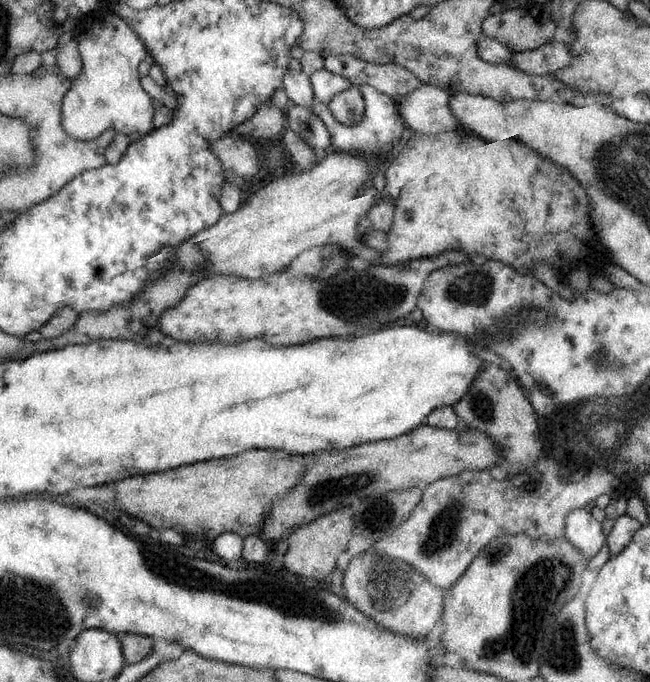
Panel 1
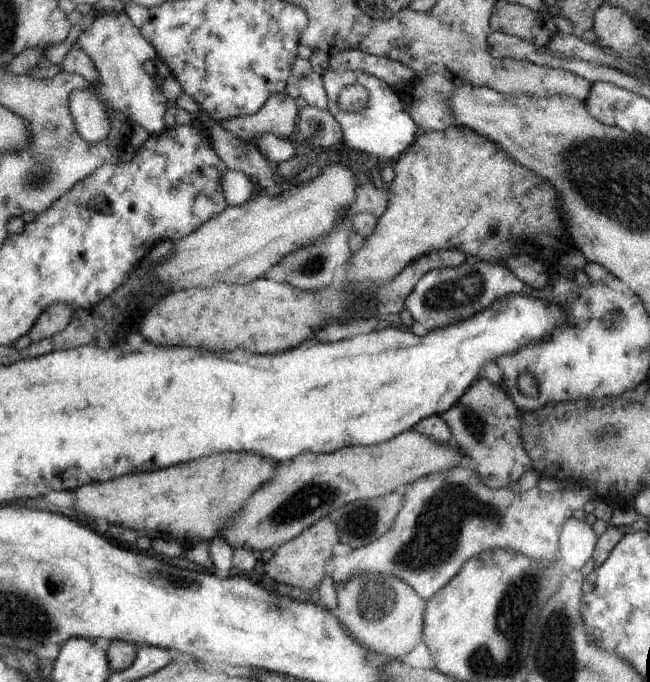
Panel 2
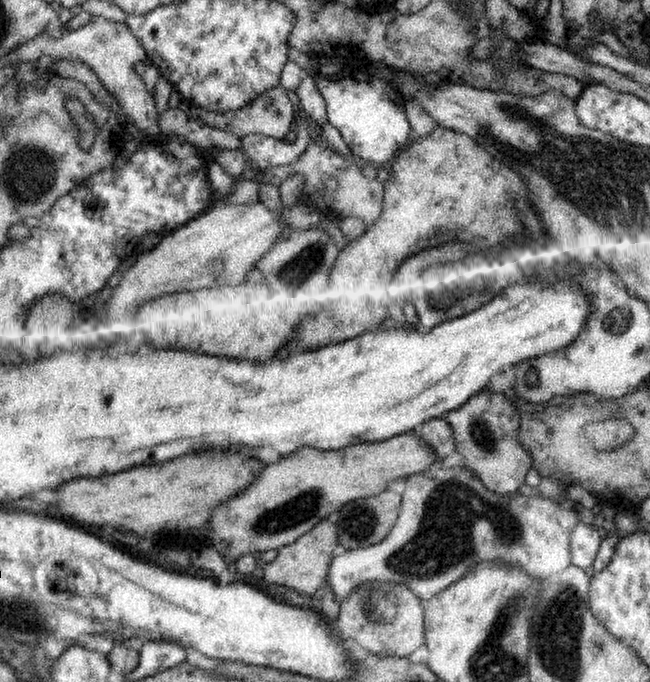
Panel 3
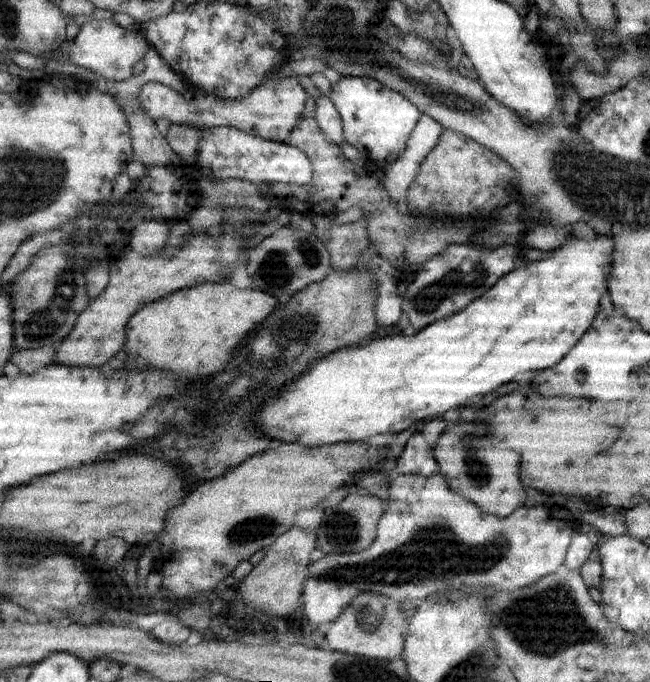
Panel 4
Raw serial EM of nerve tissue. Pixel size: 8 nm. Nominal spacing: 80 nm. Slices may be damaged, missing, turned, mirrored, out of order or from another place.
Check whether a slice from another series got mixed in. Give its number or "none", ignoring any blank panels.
none

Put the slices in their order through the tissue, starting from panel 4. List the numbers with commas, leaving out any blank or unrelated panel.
4, 3, 2, 1

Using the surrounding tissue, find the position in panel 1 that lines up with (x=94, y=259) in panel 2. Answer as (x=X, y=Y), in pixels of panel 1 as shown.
(x=84, y=263)

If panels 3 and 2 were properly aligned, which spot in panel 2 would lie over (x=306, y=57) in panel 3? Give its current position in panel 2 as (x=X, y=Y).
(x=313, y=57)

